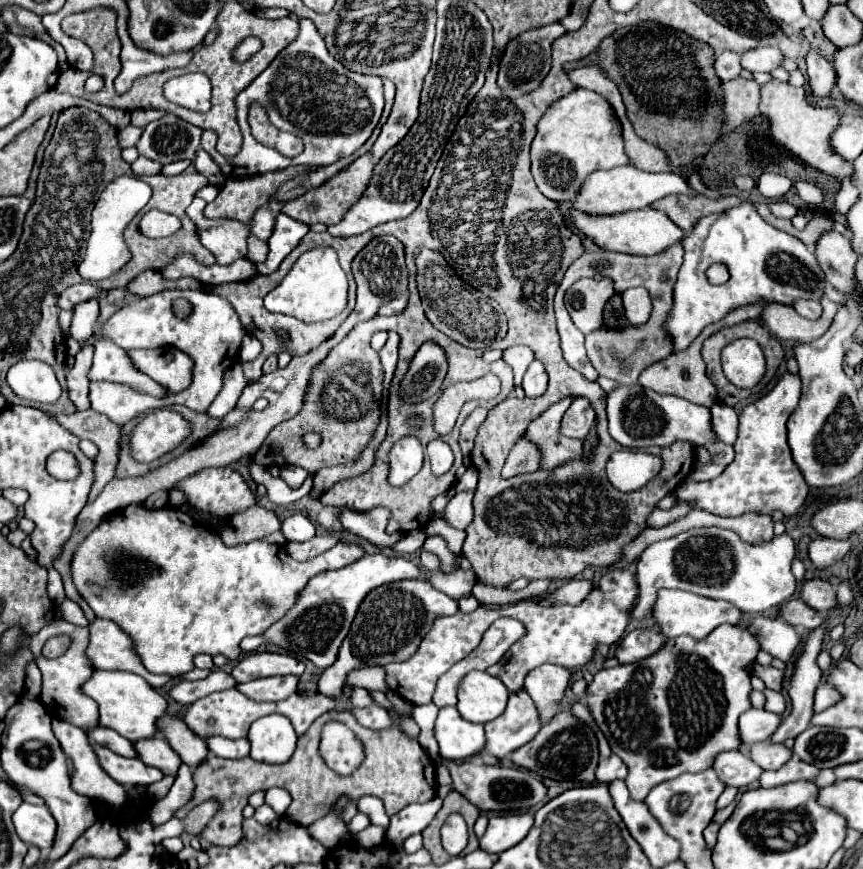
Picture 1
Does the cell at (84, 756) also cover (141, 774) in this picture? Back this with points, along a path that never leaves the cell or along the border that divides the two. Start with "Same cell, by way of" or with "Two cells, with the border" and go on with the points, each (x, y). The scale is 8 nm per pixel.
Two cells, with the border (93, 744), (100, 767), (116, 783), (127, 788)

